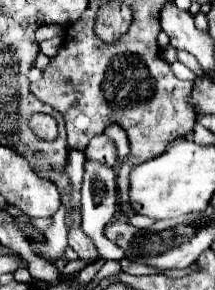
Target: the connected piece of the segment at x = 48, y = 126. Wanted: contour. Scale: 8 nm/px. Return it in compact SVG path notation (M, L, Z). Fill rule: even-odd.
M31 114L29 128L41 140L55 140L57 138L57 122L49 114Z

